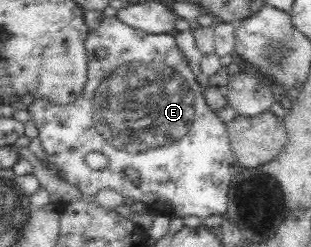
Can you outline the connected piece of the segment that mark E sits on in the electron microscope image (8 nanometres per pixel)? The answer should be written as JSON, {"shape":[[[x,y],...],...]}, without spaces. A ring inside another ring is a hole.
{"shape":[[[104,17],[100,26],[96,30],[90,30],[87,37],[84,37],[83,45],[87,59],[86,80],[72,102],[66,104],[52,103],[40,95],[36,95],[32,102],[26,105],[26,112],[30,115],[30,122],[34,123],[38,130],[38,138],[48,161],[58,165],[62,171],[62,179],[70,182],[84,194],[96,195],[102,188],[111,188],[120,192],[124,197],[134,198],[136,202],[142,202],[149,210],[155,214],[180,216],[199,216],[206,218],[212,214],[224,213],[227,207],[227,190],[230,179],[234,174],[239,173],[243,168],[238,164],[233,153],[227,123],[219,116],[217,111],[210,108],[205,101],[202,85],[196,80],[190,66],[186,63],[180,49],[174,42],[174,36],[165,34],[147,34],[140,30],[135,30],[120,22],[116,17]],[[90,152],[102,152],[106,155],[109,164],[108,168],[94,170],[85,164],[85,156]]]}

